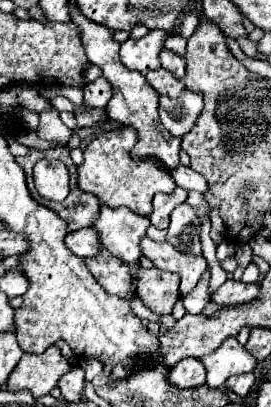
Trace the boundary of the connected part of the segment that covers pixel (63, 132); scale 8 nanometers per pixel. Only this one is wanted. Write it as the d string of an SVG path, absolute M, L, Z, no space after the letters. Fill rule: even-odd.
M54 108L40 114L40 128L38 128L36 134L42 140L60 142L60 144L66 144L68 138L70 138L70 130L62 124L62 120L58 118L58 112Z

